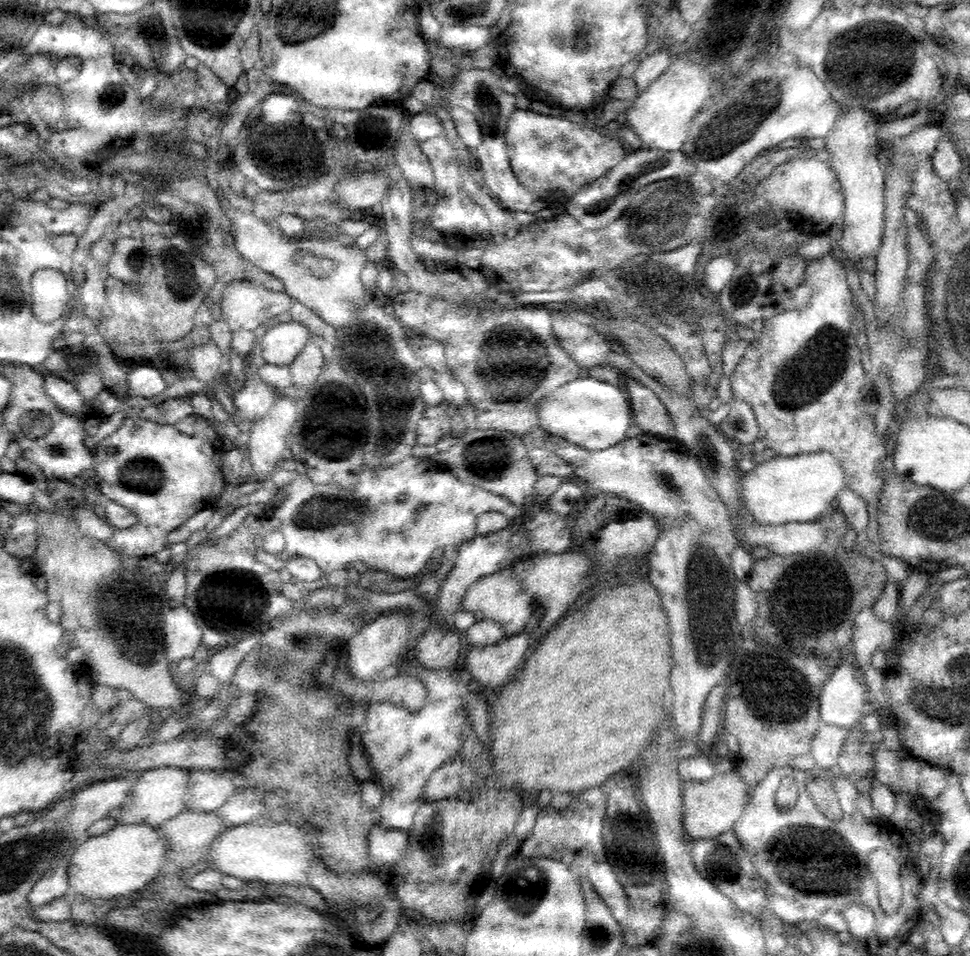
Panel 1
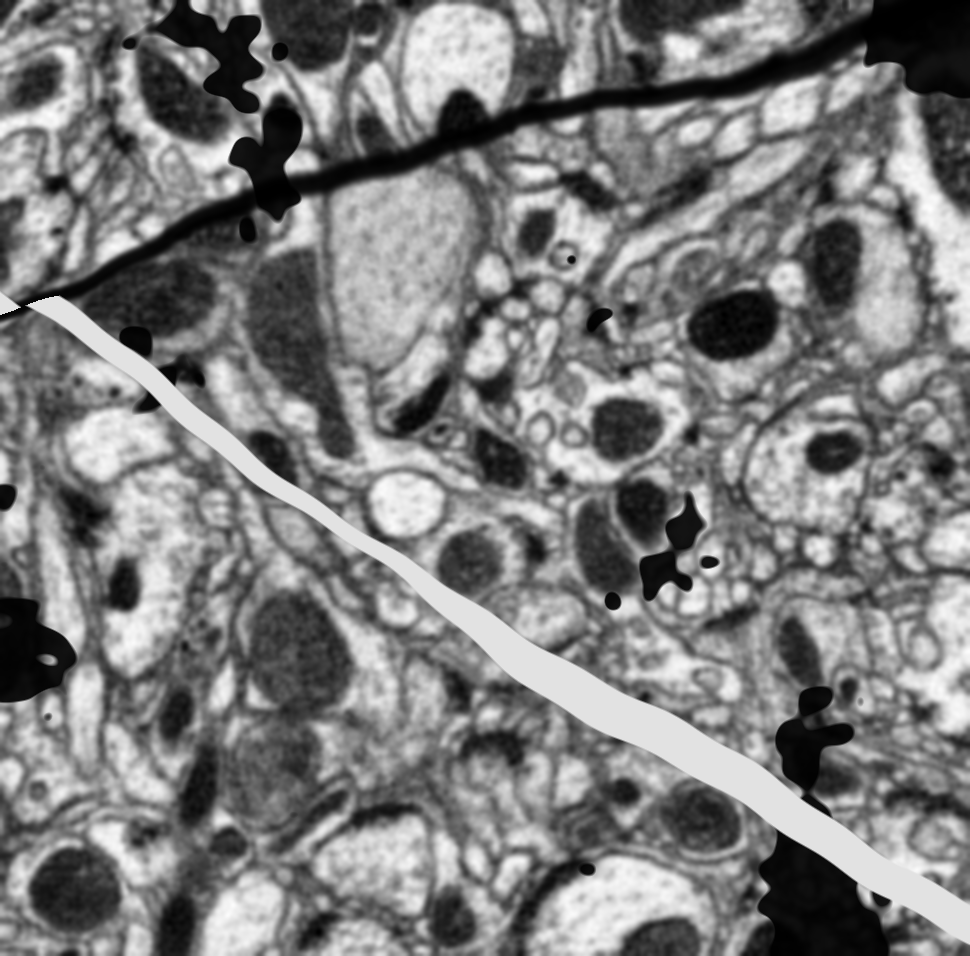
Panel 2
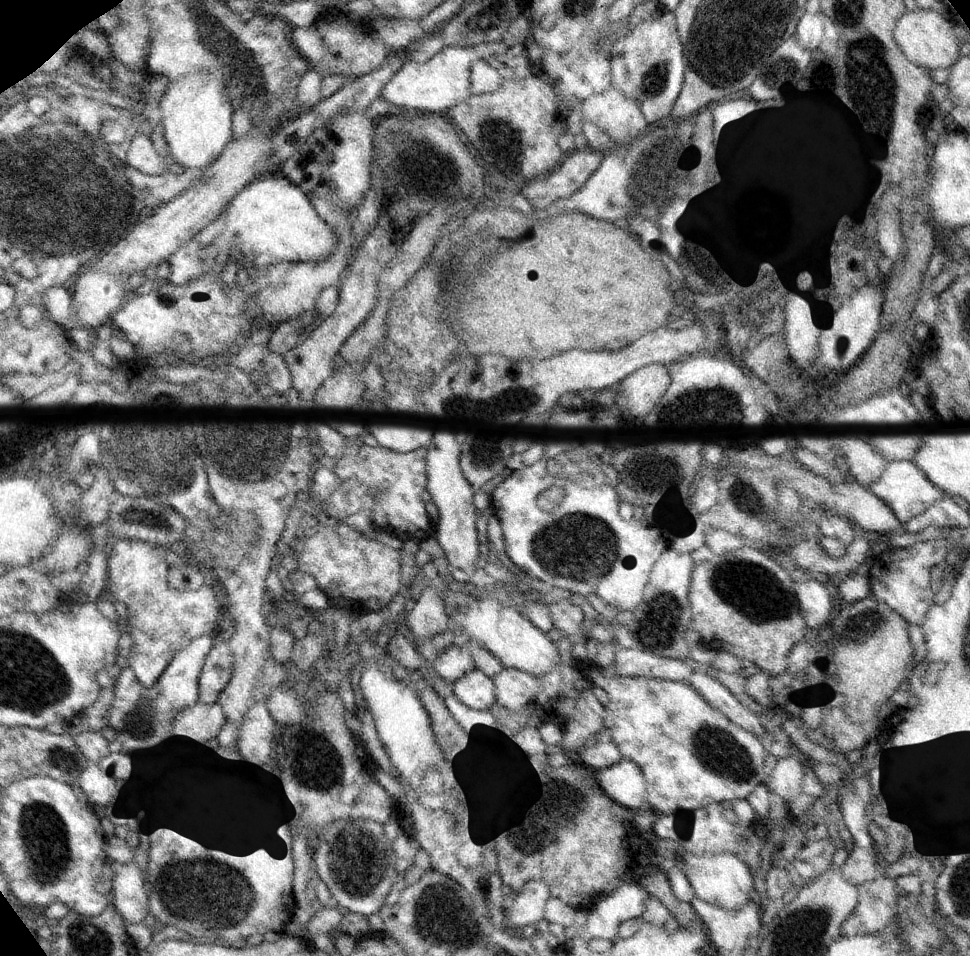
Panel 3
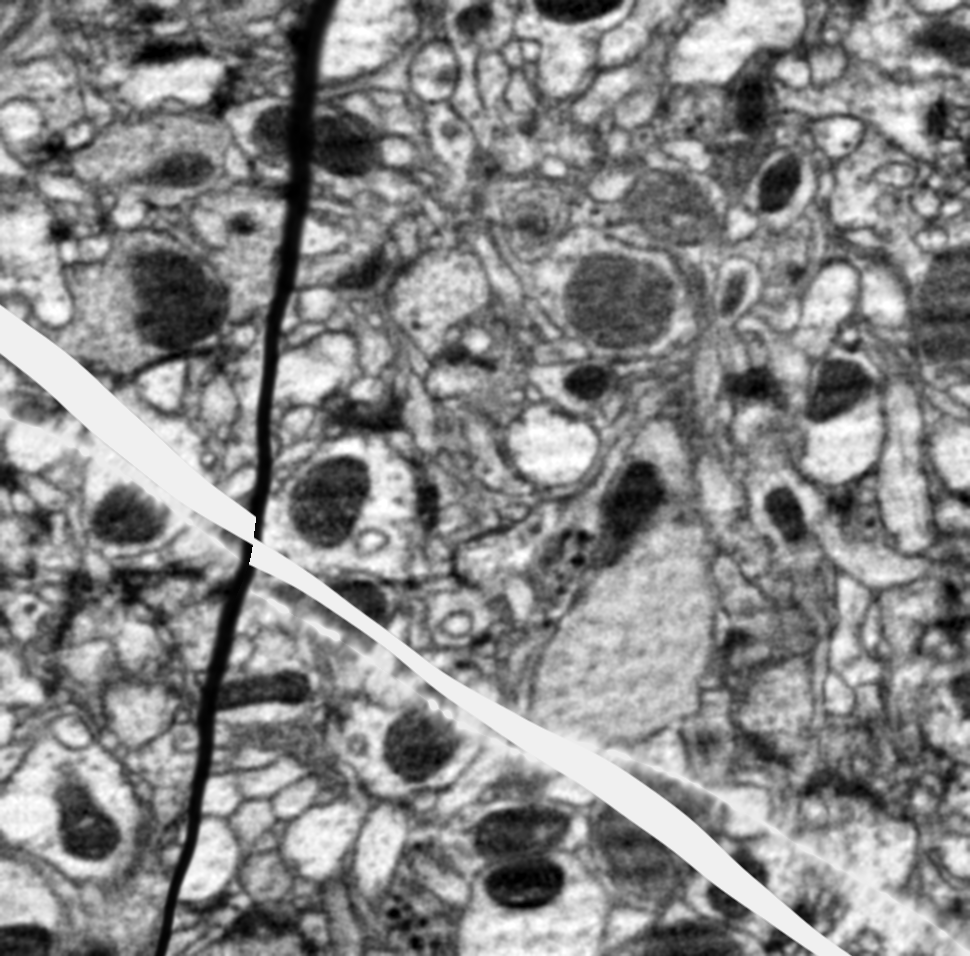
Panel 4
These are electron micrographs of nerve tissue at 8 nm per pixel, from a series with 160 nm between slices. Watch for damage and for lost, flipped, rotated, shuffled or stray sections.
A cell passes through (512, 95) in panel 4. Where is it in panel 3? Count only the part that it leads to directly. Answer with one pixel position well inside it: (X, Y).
(141, 717)

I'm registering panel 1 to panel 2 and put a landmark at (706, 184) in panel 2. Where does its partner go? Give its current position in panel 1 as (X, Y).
(255, 751)

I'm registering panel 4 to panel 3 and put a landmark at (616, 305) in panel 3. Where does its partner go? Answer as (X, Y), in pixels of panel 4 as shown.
(566, 700)

